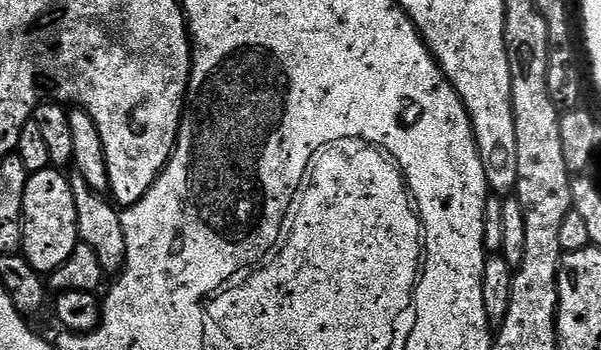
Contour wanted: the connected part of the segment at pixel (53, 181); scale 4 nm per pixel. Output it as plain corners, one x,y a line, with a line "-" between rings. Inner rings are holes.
51,167
44,171
31,173
24,187
24,211
22,212
21,256
36,272
49,275
59,269
70,258
74,248
79,245
78,224
76,223
76,199
72,195
70,177
61,168

